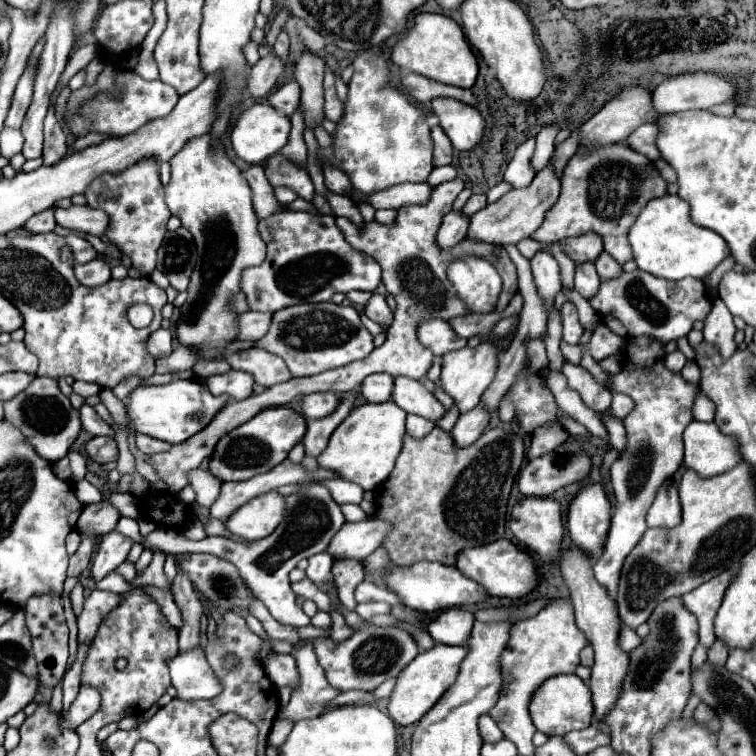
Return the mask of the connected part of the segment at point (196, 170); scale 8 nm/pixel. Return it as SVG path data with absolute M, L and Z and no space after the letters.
M203 134L185 142L181 152L171 160L171 180L165 186L165 202L173 216L177 216L183 226L193 234L197 242L197 266L189 284L189 298L181 306L181 320L177 326L177 338L181 344L199 348L207 354L207 360L221 358L225 346L237 338L237 312L231 310L229 302L235 292L239 292L241 274L247 266L259 266L265 260L265 242L257 232L257 216L251 202L251 188L239 168L227 158L221 142L215 142L211 134Z

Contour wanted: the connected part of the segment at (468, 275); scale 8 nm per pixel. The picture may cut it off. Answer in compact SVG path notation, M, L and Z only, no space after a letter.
M475 256L453 260L449 264L447 278L467 306L467 312L489 314L495 310L497 298L501 294L501 276L493 264Z

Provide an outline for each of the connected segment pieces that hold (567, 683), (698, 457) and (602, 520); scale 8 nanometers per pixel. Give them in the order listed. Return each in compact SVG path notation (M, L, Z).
M561 674L545 680L539 690L535 692L531 700L531 718L535 722L535 728L543 732L545 736L565 736L571 730L583 730L591 726L591 716L593 716L593 700L591 700L591 690L587 684L575 676L575 674Z
M693 420L687 426L687 430L685 430L685 458L683 458L685 468L695 470L701 478L711 478L711 476L717 476L717 474L731 470L739 462L741 462L741 456L737 450L737 440L721 434L715 422Z
M601 484L583 486L567 508L567 530L573 544L593 558L605 544L611 520L611 502Z

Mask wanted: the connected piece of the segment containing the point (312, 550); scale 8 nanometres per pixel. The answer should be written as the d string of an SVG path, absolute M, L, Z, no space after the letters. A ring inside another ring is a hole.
M321 484L303 488L303 490L287 496L285 502L287 502L287 516L277 526L277 532L273 532L271 536L267 536L263 540L257 540L257 542L253 542L249 546L233 542L233 540L223 538L223 536L209 536L205 540L195 542L195 540L188 540L181 532L173 528L157 528L145 537L142 542L157 547L167 554L209 552L209 554L215 554L219 558L229 560L241 572L241 578L245 580L251 594L255 598L259 598L267 606L267 610L271 612L271 616L277 622L289 624L289 626L307 626L309 616L297 604L297 596L291 590L289 572L297 566L299 560L323 552L329 546L329 540L345 524L345 516L341 512L339 504L331 498L329 490L325 486L321 486Z

